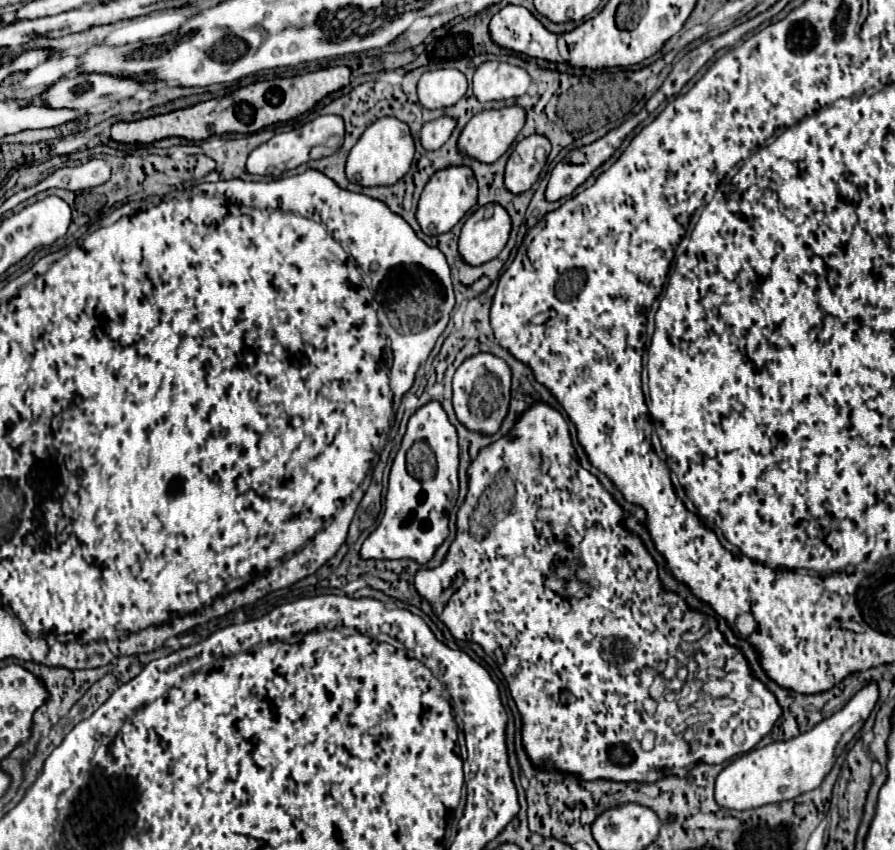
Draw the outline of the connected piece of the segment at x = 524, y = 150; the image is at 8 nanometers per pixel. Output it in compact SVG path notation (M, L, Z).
M532 134L518 142L506 164L504 172L506 188L512 194L522 194L530 190L530 186L538 180L548 154L550 142L540 134Z

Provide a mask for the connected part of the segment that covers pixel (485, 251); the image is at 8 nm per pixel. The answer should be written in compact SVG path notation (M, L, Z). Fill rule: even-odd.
M498 204L478 208L462 226L458 238L458 254L470 266L480 266L496 258L510 236L510 216Z

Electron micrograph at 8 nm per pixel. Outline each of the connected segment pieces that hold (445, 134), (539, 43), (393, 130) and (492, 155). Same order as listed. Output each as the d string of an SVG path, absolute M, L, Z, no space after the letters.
M442 116L442 118L436 118L432 122L426 122L422 126L422 132L420 132L420 142L422 142L422 148L424 150L438 150L452 134L456 122L448 116Z
M506 6L506 8L502 8L496 16L492 16L492 20L488 24L488 32L490 32L492 42L498 44L500 48L514 50L514 52L526 54L530 58L542 58L542 60L554 62L554 48L558 48L558 46L548 46L546 36L552 36L550 44L556 44L560 36L546 32L546 28L522 6Z
M380 118L356 142L346 160L346 176L350 182L360 186L392 186L408 170L414 158L414 140L408 126L396 118Z
M506 106L502 110L484 110L480 114L476 114L462 130L462 134L458 136L458 152L468 156L468 158L474 158L478 162L486 162L486 164L492 164L496 162L508 148L510 144L516 140L518 132L522 130L526 122L526 112L520 108L520 106Z

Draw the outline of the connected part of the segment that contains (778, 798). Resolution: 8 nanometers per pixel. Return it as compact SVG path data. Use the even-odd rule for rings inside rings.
M872 682L862 688L842 710L824 718L810 732L804 732L786 742L772 742L764 748L754 748L734 758L716 778L714 798L722 808L750 810L764 804L792 800L822 784L832 770L836 758L844 752L846 744L860 732L878 700L878 686Z

